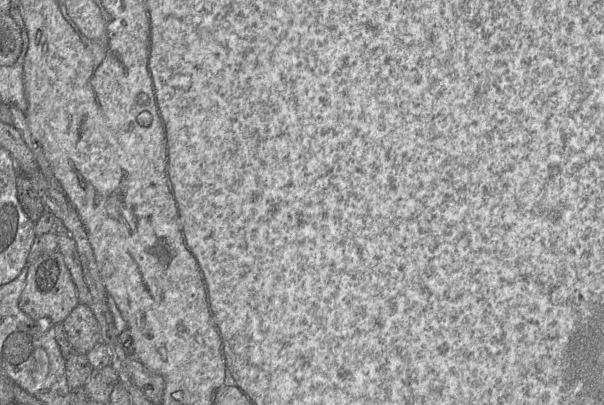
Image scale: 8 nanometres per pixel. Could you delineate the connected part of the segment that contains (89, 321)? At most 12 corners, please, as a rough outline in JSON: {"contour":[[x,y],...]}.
{"contour":[[79,303],[62,323],[73,353],[100,343],[91,309]]}

